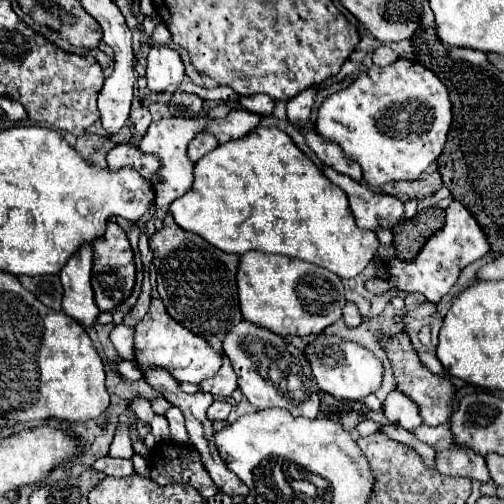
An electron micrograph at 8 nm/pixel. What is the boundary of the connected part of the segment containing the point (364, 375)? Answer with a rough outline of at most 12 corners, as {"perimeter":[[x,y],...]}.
{"perimeter":[[321,333],[303,355],[319,389],[361,401],[383,365],[359,343]]}

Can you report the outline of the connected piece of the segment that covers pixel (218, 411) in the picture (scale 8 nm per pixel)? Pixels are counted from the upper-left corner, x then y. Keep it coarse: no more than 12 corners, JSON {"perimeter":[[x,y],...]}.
{"perimeter":[[215,399],[207,417],[225,421],[231,405],[225,399]]}

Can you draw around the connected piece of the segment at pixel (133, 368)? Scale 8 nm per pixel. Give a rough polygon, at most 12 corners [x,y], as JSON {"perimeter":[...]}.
{"perimeter":[[120,360],[118,371],[125,379],[143,377],[134,360]]}

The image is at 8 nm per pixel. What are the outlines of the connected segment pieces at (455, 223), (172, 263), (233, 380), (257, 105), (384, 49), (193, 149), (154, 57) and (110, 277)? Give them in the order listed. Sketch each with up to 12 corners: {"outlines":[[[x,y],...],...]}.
{"outlines":[[[459,201],[415,261],[389,261],[371,293],[423,293],[437,303],[489,243]],[[175,225],[149,247],[167,313],[207,341],[243,321],[239,257]],[[223,355],[215,377],[201,383],[201,391],[229,397],[237,389],[233,363]],[[269,95],[239,97],[239,105],[259,115],[271,115]],[[377,47],[373,63],[379,67],[391,65],[399,59],[391,47]],[[199,133],[187,147],[187,157],[197,163],[217,147],[217,139]],[[153,45],[147,87],[163,93],[185,69],[177,51]],[[109,221],[93,241],[91,285],[99,311],[131,295],[133,251]]]}

